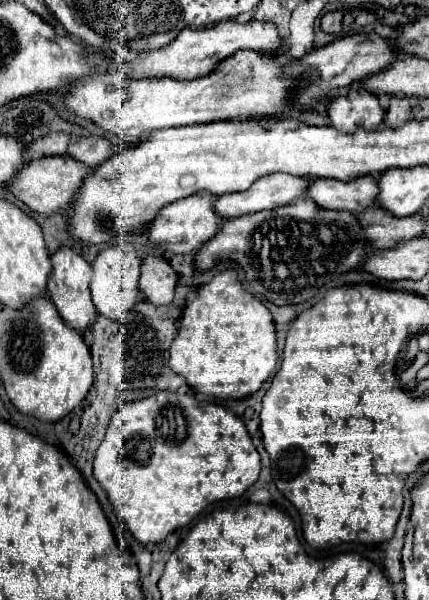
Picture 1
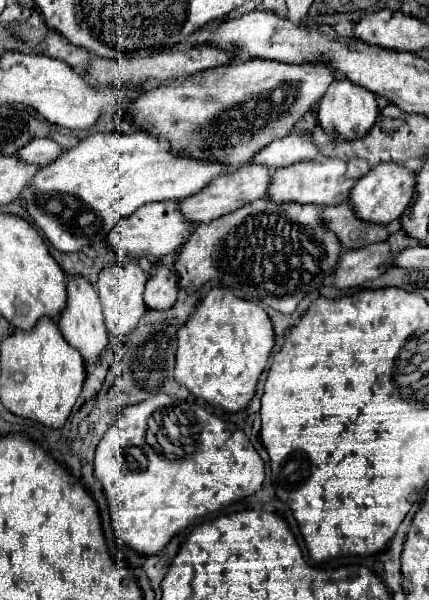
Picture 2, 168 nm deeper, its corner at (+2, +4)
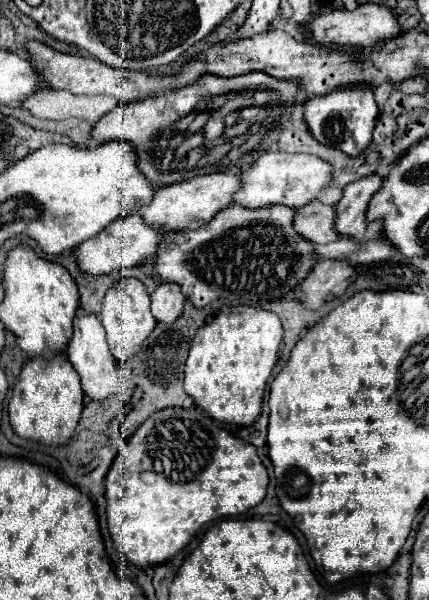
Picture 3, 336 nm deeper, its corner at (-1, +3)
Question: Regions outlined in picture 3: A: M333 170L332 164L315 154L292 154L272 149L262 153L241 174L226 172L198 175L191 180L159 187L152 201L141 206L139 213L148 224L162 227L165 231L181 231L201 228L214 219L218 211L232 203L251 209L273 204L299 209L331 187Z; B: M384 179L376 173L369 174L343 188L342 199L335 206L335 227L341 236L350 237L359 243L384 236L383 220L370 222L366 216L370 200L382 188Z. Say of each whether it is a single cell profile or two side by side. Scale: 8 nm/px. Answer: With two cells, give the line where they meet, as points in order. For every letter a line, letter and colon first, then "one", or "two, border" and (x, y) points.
A: two, border (240, 174), (241, 186), (233, 196), (234, 202)
B: one

